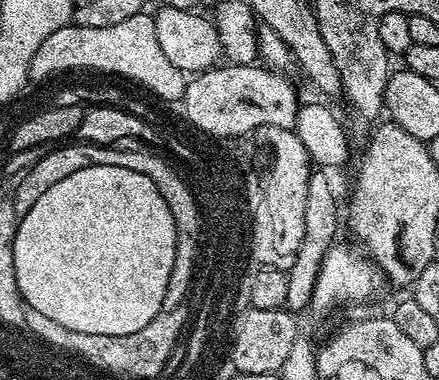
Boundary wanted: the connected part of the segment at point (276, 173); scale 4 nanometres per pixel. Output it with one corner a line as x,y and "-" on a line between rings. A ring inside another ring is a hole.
264,126
258,129
257,139
266,143
270,151
270,169
261,177
263,200
254,209
253,233
249,241
249,251
254,254
255,265
264,268
287,269
296,262
296,254
300,254
300,242
304,242
304,209
305,199
308,198
308,182
312,165
308,150
304,150
304,142
295,134
293,128
281,128
280,126

